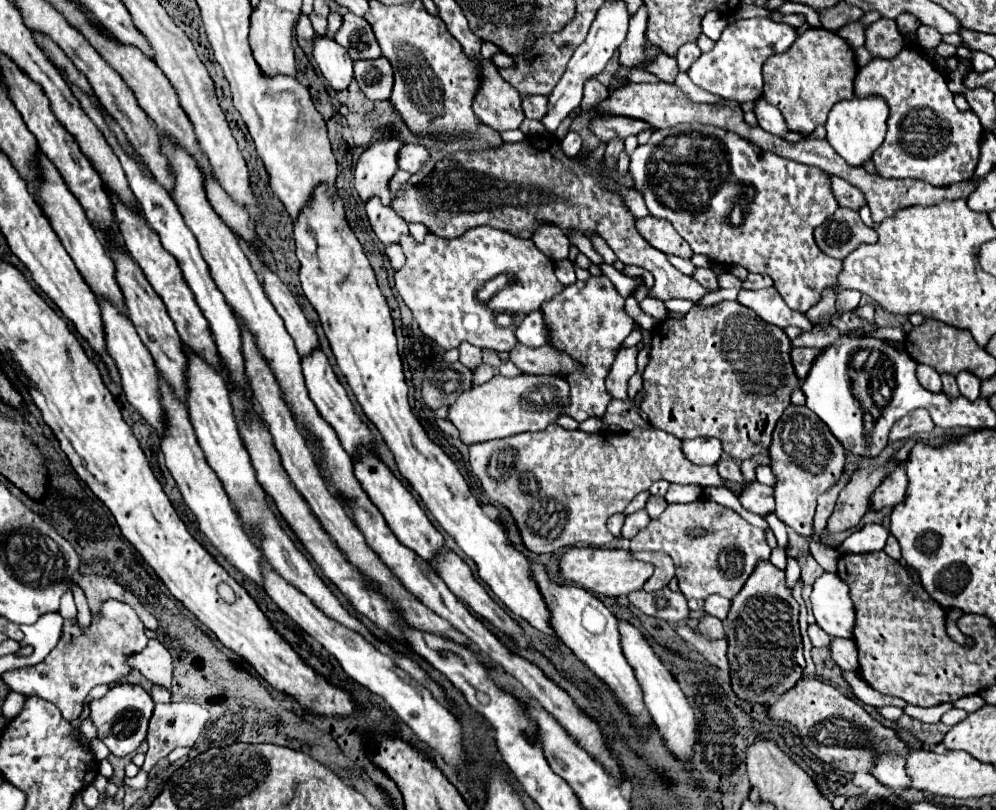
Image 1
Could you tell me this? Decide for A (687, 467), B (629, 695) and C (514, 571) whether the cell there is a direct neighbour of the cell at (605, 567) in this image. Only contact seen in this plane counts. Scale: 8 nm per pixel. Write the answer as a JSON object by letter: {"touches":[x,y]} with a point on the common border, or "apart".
{"A":{"touches":[584,546]},"B":{"touches":[579,585]},"C":"apart"}

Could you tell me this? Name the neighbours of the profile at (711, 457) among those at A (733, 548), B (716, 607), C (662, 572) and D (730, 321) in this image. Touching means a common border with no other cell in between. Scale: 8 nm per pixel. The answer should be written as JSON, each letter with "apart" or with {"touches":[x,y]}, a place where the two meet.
{"A":"apart","B":"apart","C":"apart","D":{"touches":[708,436]}}

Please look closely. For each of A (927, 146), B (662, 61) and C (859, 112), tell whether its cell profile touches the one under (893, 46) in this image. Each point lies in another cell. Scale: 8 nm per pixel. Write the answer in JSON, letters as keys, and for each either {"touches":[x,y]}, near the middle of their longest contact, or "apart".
{"A":{"touches":[890,57]},"B":"apart","C":"apart"}

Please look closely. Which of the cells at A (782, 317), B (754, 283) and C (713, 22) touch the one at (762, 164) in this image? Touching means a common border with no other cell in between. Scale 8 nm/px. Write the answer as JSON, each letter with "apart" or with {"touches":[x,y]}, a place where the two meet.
{"A":{"touches":[785,302]},"B":{"touches":[764,274]},"C":"apart"}

